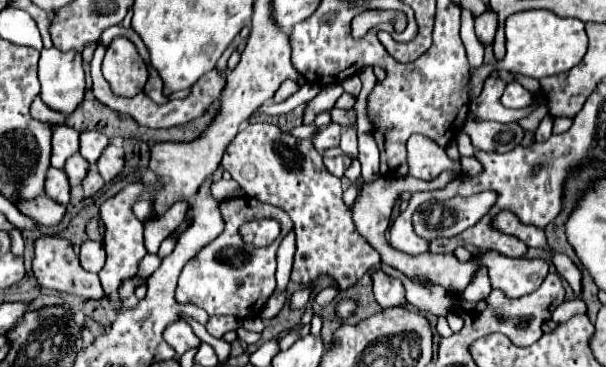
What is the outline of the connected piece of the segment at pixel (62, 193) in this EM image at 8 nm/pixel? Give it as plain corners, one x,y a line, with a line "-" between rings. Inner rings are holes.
48,168
46,174
46,184
44,184
44,194
56,200
58,204
66,206
70,200
70,186
68,186
68,176
58,170
58,168

